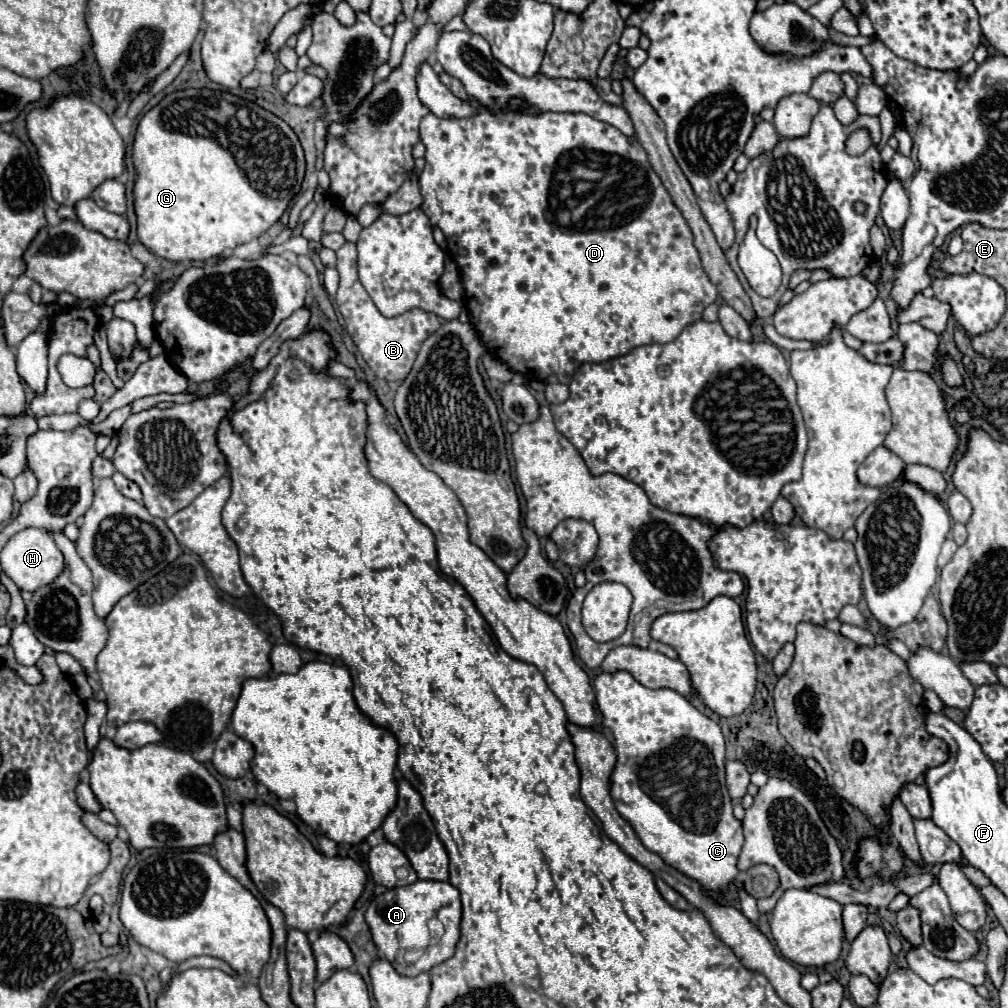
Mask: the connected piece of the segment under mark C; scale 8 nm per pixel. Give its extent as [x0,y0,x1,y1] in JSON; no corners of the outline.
[594,671,744,893]

